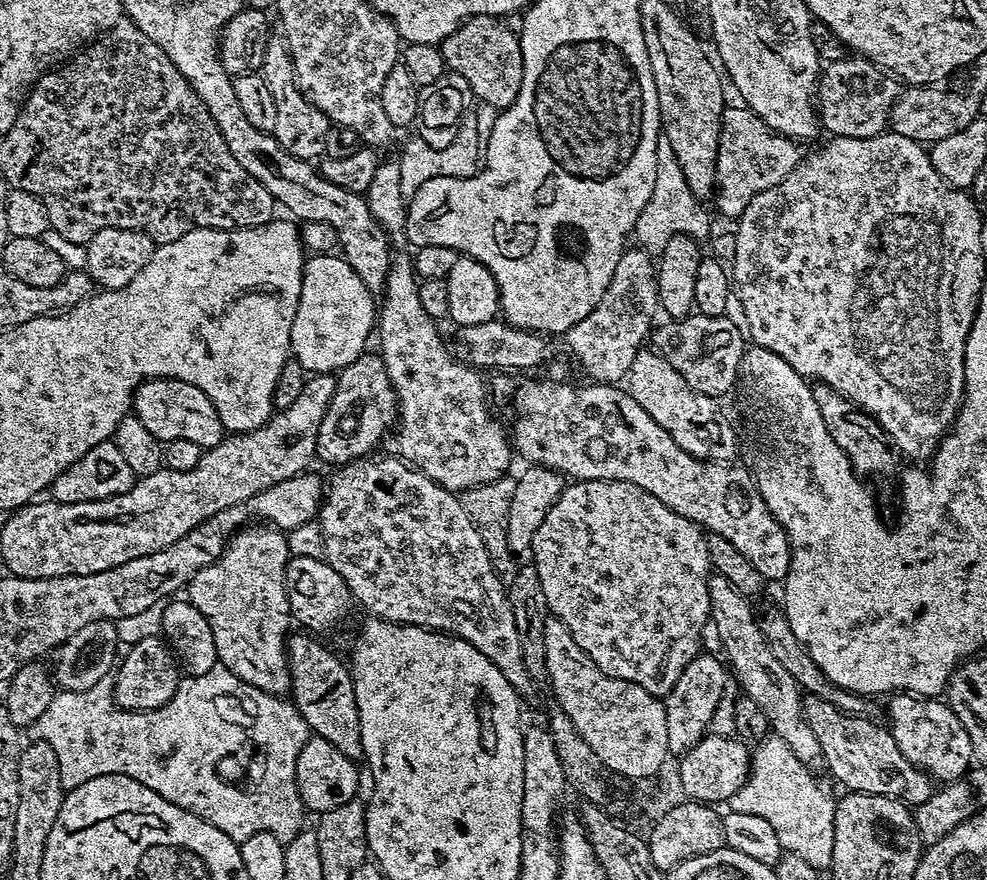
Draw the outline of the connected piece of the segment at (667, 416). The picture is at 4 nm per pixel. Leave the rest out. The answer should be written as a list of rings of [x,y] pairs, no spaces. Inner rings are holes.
[[[648,346],[640,349],[634,362],[630,362],[626,390],[686,454],[699,460],[735,461],[736,432],[727,414],[720,409],[721,401],[691,388],[686,378],[682,378],[682,374],[678,374],[678,370],[674,370],[674,366],[670,366],[659,352]]]

